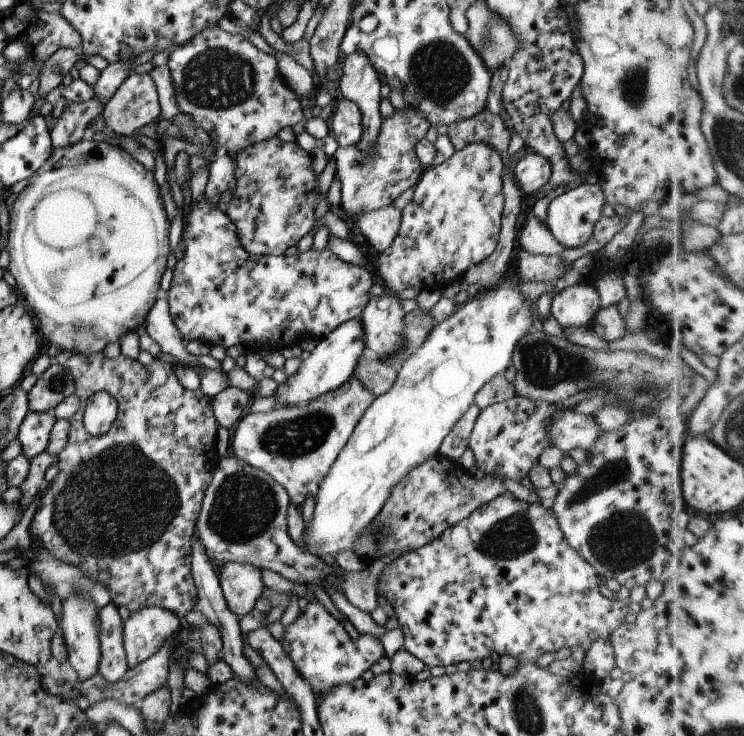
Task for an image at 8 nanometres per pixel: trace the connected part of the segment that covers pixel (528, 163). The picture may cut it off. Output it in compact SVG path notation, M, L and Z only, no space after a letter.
M538 153L523 154L513 166L512 177L522 193L530 194L549 181L551 168L549 162Z

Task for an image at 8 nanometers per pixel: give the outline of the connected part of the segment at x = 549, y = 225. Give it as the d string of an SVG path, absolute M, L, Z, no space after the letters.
M580 184L552 198L547 206L547 218L544 224L549 233L565 249L582 246L589 239L594 223L601 217L604 204L604 195L600 186Z

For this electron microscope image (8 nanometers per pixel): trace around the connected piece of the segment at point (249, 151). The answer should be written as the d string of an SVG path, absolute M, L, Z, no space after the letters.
M277 136L272 137L265 141L259 141L258 143L254 143L250 145L248 148L245 148L243 151L240 151L234 159L234 178L236 179L235 189L232 191L231 200L227 202L225 207L223 208L224 214L231 220L233 224L233 231L236 233L237 239L241 244L241 247L248 253L253 256L255 255L281 255L283 256L285 250L290 246L296 246L297 242L305 236L305 234L309 234L311 230L313 230L313 226L315 226L315 216L314 208L316 206L315 201L319 194L319 192L315 192L315 174L313 174L313 170L311 168L311 153L305 152L302 150L298 144L294 142L282 142Z

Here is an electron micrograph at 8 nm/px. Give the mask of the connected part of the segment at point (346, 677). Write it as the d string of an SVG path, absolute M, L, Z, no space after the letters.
M309 604L289 626L285 626L279 642L294 670L310 687L317 706L319 697L327 695L339 684L359 679L365 670L385 656L377 637L359 632L357 638L351 640L342 624L325 608L309 608Z

